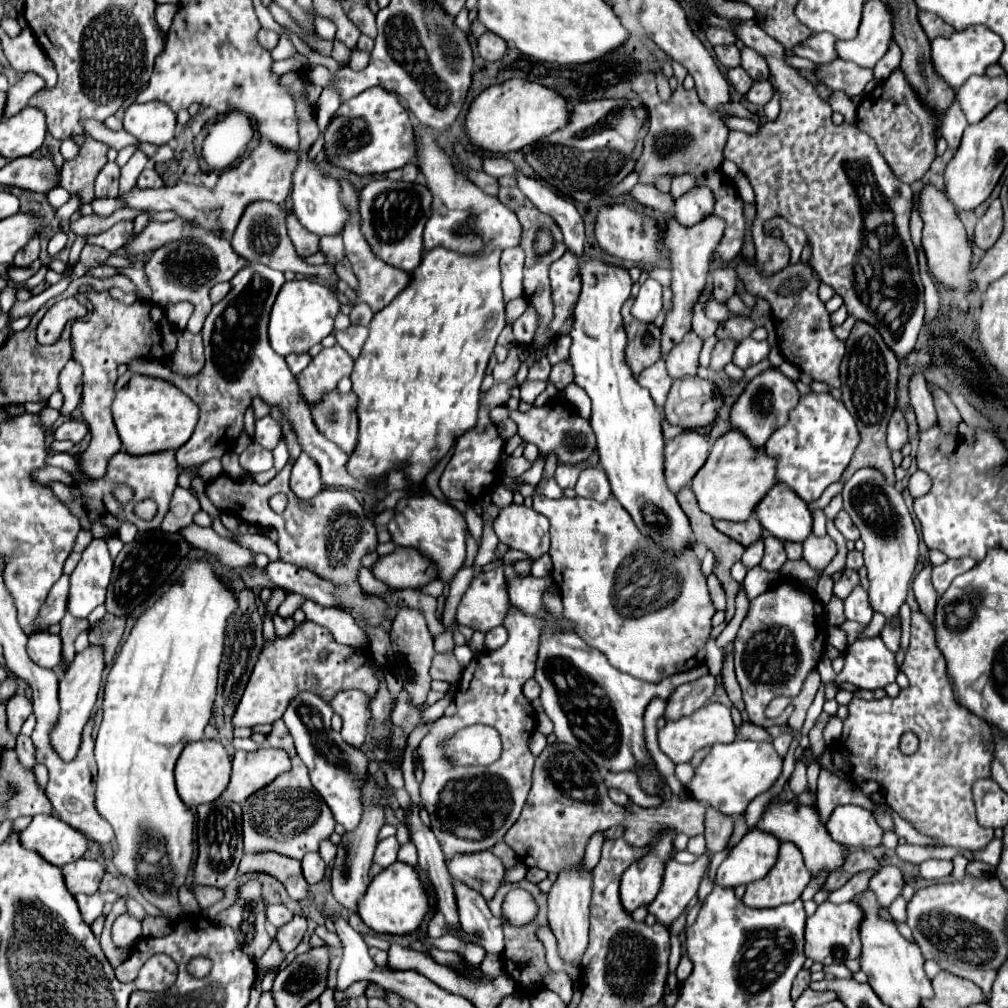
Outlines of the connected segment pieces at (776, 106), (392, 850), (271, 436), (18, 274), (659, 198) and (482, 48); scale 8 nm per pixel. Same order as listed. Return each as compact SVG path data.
M773 90L773 97L771 101L767 103L764 107L764 116L766 117L767 121L773 121L777 118L780 111L780 103L779 103L780 95L777 91Z
M387 837L383 841L379 841L377 849L375 849L375 863L379 863L383 869L389 867L391 863L397 861L397 851L399 851L399 841L397 837Z
M263 417L255 421L255 443L263 445L265 449L275 449L281 437L283 437L281 425L273 417Z
M37 259L35 260L30 266L18 268L18 267L11 267L8 266L8 276L16 283L22 283L32 277L44 263Z
M637 183L633 189L631 189L631 197L645 205L645 207L651 207L655 211L661 211L661 213L669 213L673 211L673 199L671 195L663 195L657 187L653 185L641 185Z
M485 31L485 33L477 39L477 51L479 51L479 55L481 55L483 59L487 59L487 61L497 61L497 59L501 59L501 57L505 55L507 43L505 43L499 35L495 35L495 33L491 33L491 31Z

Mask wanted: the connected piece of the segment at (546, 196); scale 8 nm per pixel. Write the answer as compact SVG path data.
M519 169L515 171L515 177L519 183L519 189L529 197L529 201L533 201L533 205L537 205L539 211L543 211L545 215L555 219L555 223L563 231L565 245L569 249L573 249L573 253L577 253L577 257L579 257L579 263L583 263L585 261L583 259L585 229L583 229L583 219L581 219L579 211L575 209L575 203L553 193L549 189L549 185L545 185L545 181L527 177Z

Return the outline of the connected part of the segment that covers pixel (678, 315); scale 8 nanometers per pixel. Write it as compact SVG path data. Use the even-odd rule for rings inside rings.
M673 215L665 223L661 243L669 251L669 263L671 263L671 273L673 273L673 277L671 277L673 299L671 299L671 309L665 315L665 323L661 327L661 331L663 331L661 353L663 355L667 355L691 329L691 311L693 311L693 305L697 303L699 295L703 293L703 289L707 285L709 261L711 261L713 249L717 247L717 241L721 241L721 237L723 237L723 229L725 229L725 223L719 217L713 217L713 215L699 221L693 227L679 225Z

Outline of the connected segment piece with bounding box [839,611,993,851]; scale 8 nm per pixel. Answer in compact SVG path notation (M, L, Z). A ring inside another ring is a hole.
M911 611L911 643L905 654L900 671L909 679L909 686L895 699L883 697L879 701L865 701L853 697L849 703L849 717L843 725L841 751L843 757L853 767L853 781L861 783L867 779L877 781L885 787L885 799L893 811L897 811L905 821L915 825L915 829L937 841L939 847L957 849L983 849L993 839L993 829L981 827L975 819L975 805L971 797L971 785L981 777L989 777L989 765L993 761L993 739L989 725L957 705L953 689L947 681L947 665L941 651L935 645L935 631L921 611ZM913 731L919 737L919 751L913 755L903 755L899 751L899 739L903 733Z

